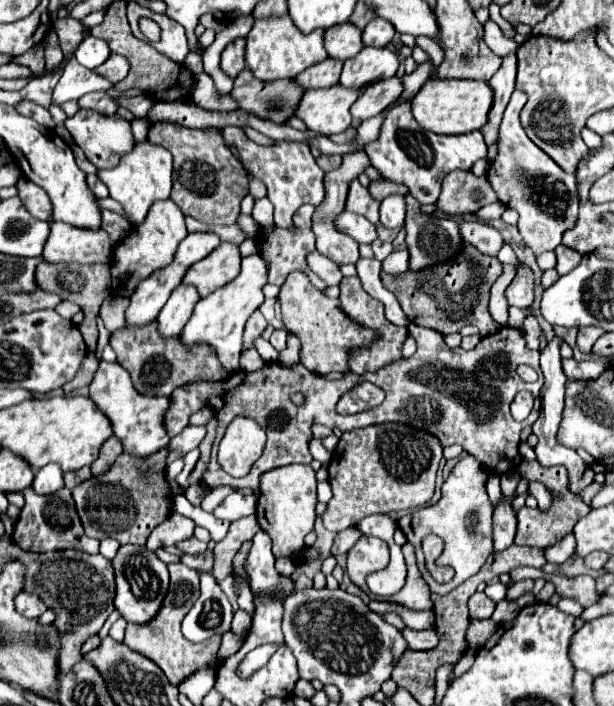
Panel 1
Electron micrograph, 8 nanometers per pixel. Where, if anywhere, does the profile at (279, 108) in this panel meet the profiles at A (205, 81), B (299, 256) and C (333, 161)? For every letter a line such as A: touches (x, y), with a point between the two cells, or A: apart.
A: touches (234, 101)
B: apart
C: apart

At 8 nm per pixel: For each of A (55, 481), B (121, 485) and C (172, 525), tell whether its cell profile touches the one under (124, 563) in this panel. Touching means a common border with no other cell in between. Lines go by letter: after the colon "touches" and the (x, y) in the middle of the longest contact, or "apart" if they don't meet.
A: apart
B: touches (133, 543)
C: touches (150, 548)

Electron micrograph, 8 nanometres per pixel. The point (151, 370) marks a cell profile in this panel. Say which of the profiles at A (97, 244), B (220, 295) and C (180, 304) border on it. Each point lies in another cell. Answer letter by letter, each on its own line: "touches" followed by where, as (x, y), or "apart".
A: apart
B: touches (209, 348)
C: touches (163, 335)

